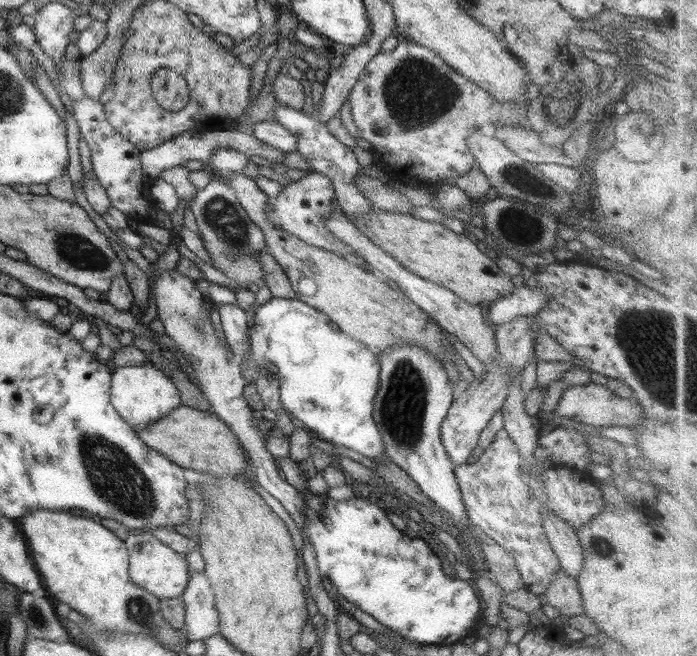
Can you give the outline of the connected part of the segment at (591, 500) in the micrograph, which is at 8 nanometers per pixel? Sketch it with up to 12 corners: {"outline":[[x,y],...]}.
{"outline":[[502,429],[453,469],[471,524],[545,594],[561,566],[543,520],[606,503],[588,472],[520,467]]}

